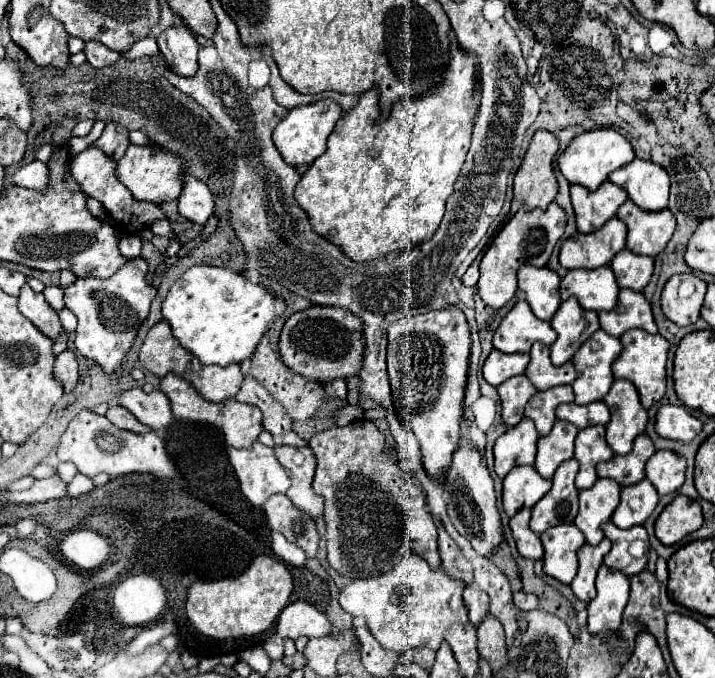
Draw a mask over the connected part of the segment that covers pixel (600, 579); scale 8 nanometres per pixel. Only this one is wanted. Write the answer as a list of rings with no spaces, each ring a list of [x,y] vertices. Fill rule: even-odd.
[[[603,564],[597,574],[597,596],[587,606],[589,630],[591,632],[601,632],[605,628],[617,630],[627,600],[629,600],[629,578],[615,570],[609,570]]]

